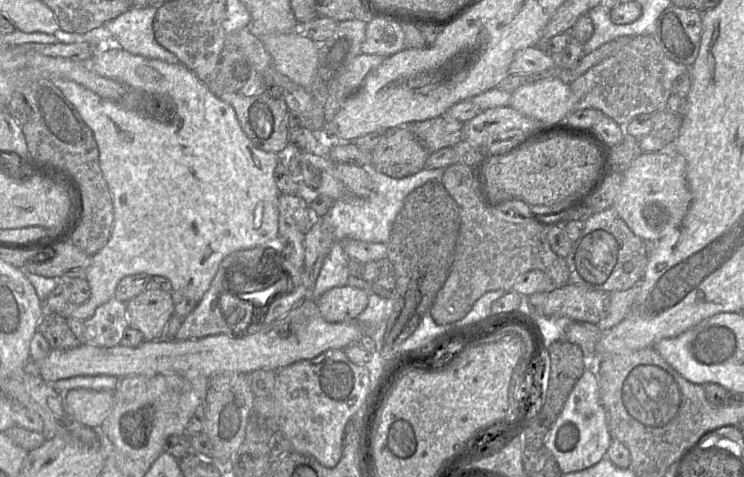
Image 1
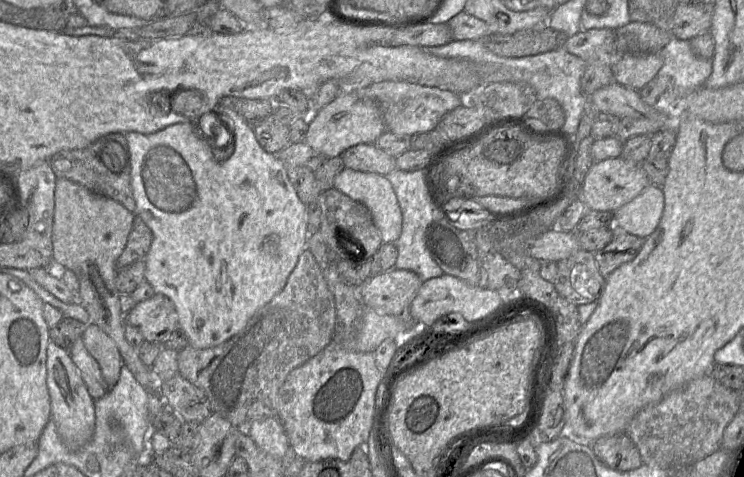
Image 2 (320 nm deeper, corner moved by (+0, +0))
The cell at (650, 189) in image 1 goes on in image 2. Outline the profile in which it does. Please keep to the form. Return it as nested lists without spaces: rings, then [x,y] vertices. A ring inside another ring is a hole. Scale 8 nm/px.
[[[622,157],[595,161],[580,188],[580,200],[588,209],[600,212],[615,212],[636,198],[649,184],[647,175],[639,164],[629,163]]]

